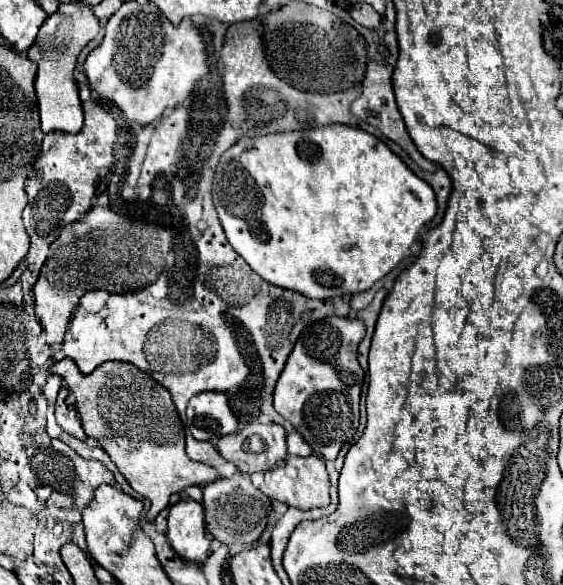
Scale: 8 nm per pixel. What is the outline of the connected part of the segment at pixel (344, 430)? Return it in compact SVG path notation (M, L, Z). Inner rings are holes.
M333 316L307 326L301 332L275 386L275 410L287 422L291 422L295 430L315 450L315 454L323 456L325 460L335 460L341 446L355 436L359 426L359 396L365 374L357 362L357 346L363 338L365 338L365 324L359 320Z

